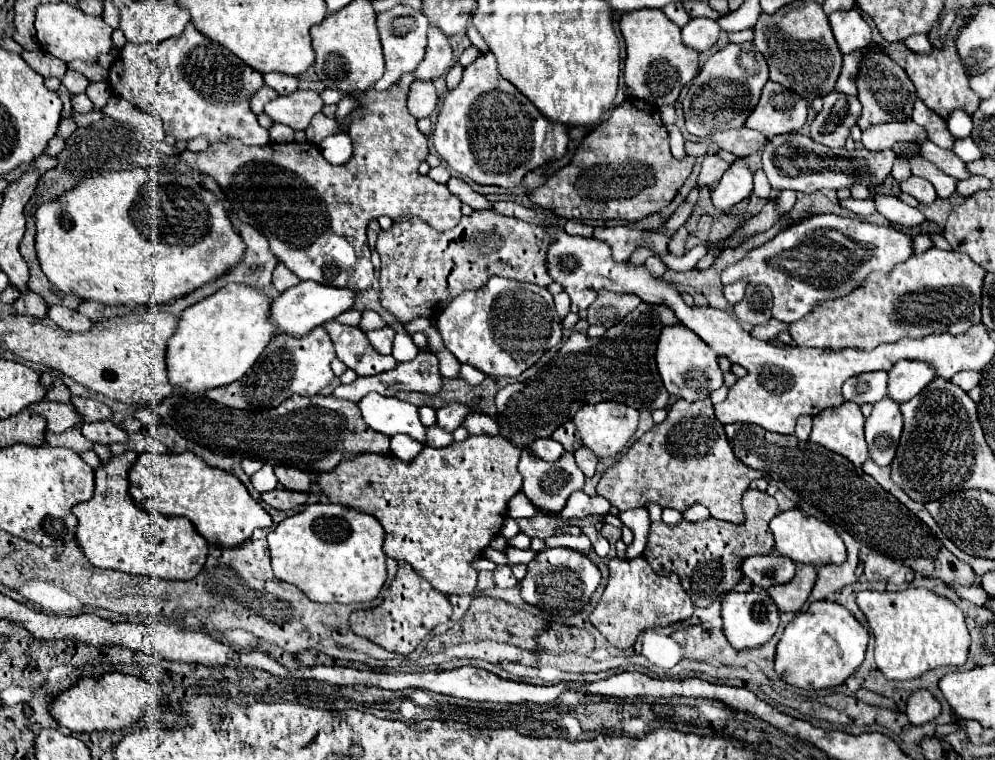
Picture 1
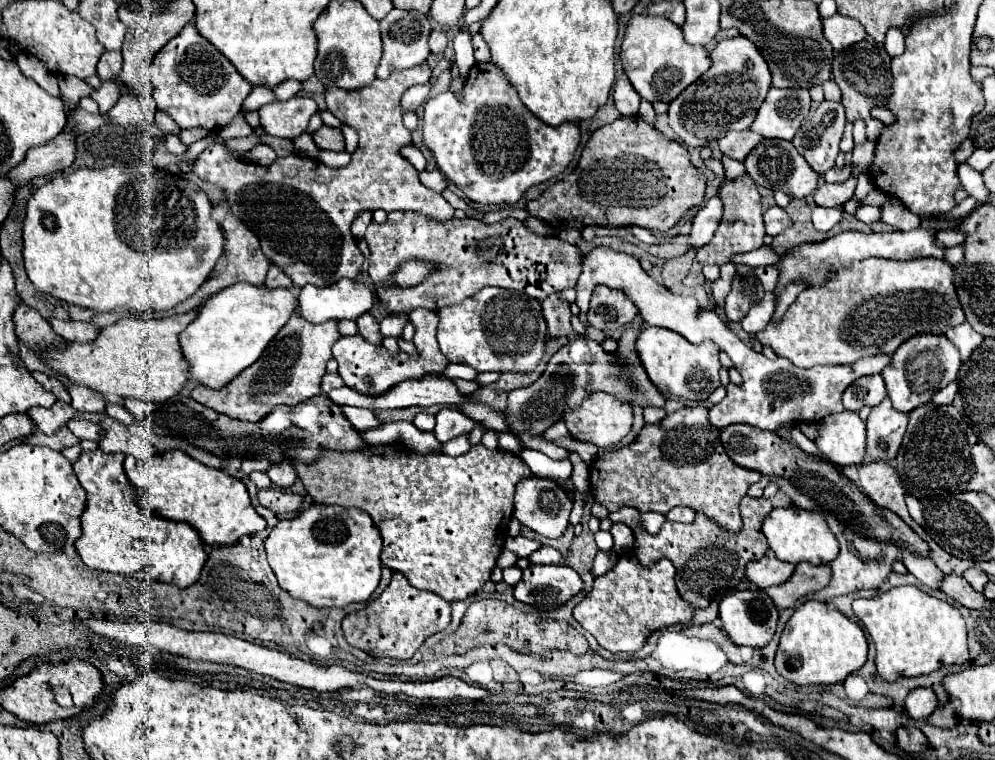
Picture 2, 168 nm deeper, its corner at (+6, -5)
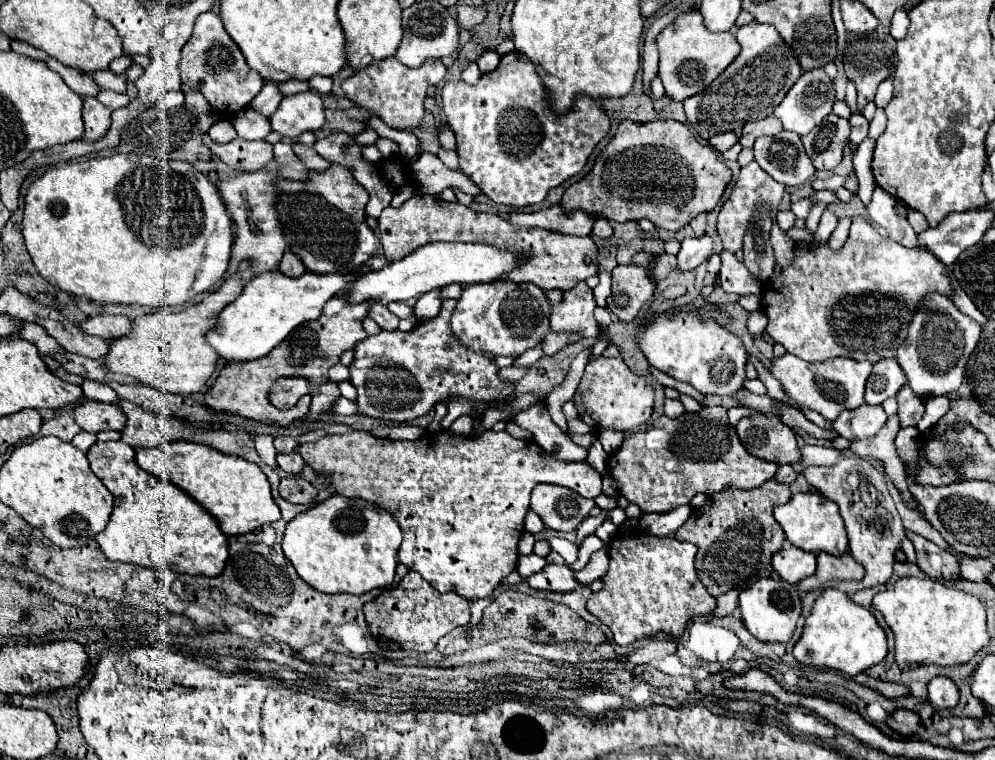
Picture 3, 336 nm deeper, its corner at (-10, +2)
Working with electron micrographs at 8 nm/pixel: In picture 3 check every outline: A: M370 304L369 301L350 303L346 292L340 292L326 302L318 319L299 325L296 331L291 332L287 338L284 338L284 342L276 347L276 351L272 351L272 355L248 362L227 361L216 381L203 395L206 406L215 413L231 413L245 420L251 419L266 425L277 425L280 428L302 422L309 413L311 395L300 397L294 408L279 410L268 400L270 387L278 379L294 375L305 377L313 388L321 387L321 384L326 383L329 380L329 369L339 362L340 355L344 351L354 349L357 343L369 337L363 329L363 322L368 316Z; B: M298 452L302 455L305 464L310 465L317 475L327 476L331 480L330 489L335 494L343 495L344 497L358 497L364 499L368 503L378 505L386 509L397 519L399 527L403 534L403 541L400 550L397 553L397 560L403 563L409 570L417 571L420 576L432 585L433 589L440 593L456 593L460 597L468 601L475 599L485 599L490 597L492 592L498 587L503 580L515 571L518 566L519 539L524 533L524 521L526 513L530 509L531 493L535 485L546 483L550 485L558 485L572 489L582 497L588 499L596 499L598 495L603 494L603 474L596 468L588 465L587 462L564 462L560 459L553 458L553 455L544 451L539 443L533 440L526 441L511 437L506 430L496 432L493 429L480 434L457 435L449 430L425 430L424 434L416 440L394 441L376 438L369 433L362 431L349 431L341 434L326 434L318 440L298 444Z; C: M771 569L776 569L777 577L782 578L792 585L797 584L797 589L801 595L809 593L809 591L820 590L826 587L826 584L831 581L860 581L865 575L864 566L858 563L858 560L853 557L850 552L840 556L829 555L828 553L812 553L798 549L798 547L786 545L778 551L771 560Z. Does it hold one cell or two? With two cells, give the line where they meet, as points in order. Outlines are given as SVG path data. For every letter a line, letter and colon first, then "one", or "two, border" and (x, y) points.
A: one
B: one
C: two, border (817, 554), (814, 572), (797, 584)

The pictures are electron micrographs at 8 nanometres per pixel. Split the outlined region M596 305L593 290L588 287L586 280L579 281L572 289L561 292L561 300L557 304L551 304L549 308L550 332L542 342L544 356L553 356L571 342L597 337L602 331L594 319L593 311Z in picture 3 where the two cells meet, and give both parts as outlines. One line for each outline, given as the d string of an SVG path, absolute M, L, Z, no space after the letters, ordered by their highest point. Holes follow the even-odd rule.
M586 280L579 281L572 289L561 292L561 300L557 304L551 304L549 308L549 330L553 333L576 334L579 340L597 337L602 331L594 319L593 311L596 305L592 288L588 287Z
M550 331L542 342L544 356L553 356L561 351L564 346L571 344L571 342L577 342L577 340L579 340L579 337L576 334L553 333Z

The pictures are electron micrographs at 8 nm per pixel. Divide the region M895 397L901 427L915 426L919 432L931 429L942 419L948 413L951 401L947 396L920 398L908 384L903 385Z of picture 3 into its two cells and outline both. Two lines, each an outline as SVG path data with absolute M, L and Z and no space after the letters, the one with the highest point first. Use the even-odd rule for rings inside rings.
M905 384L896 394L898 411L901 427L914 427L920 421L925 412L925 398L915 395L910 385Z
M947 396L927 398L925 400L924 416L916 423L916 429L918 429L919 432L931 429L939 419L942 419L942 417L948 413L950 401L951 399Z

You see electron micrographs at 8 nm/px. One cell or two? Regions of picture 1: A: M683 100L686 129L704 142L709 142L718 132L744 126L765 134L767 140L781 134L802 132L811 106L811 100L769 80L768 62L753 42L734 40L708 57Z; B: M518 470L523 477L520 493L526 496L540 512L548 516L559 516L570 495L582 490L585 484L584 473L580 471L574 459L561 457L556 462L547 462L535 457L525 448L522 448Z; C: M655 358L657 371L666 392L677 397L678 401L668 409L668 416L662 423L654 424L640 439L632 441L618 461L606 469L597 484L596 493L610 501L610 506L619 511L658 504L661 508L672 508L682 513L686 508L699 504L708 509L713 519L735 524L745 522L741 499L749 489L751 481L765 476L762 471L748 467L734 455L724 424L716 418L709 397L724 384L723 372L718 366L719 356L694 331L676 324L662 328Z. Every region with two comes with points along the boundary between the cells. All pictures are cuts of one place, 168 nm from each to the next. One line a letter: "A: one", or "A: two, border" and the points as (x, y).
A: two, border (769, 80), (763, 85), (756, 104), (746, 118), (745, 125)
B: one
C: two, border (708, 398), (693, 401), (684, 398), (678, 399)

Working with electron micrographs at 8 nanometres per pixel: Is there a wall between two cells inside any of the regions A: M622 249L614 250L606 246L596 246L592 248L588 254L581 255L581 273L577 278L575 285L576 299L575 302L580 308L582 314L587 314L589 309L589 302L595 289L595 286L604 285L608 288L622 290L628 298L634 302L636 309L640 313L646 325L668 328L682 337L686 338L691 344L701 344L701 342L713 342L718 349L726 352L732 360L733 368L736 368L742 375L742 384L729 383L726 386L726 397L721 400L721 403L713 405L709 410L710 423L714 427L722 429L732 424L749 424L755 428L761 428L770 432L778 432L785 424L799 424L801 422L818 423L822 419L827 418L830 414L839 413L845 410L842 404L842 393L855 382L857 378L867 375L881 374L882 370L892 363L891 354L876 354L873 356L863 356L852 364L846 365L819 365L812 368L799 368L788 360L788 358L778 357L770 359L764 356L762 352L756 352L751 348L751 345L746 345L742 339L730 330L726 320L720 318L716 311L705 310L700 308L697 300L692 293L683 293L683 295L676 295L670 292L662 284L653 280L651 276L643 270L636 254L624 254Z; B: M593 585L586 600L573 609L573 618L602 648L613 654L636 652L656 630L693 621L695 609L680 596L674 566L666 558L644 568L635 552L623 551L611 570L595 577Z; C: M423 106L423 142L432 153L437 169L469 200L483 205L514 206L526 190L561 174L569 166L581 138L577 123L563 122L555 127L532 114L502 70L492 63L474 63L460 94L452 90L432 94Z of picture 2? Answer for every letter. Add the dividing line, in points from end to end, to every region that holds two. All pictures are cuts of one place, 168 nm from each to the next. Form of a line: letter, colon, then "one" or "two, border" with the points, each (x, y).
A: one
B: one
C: one

